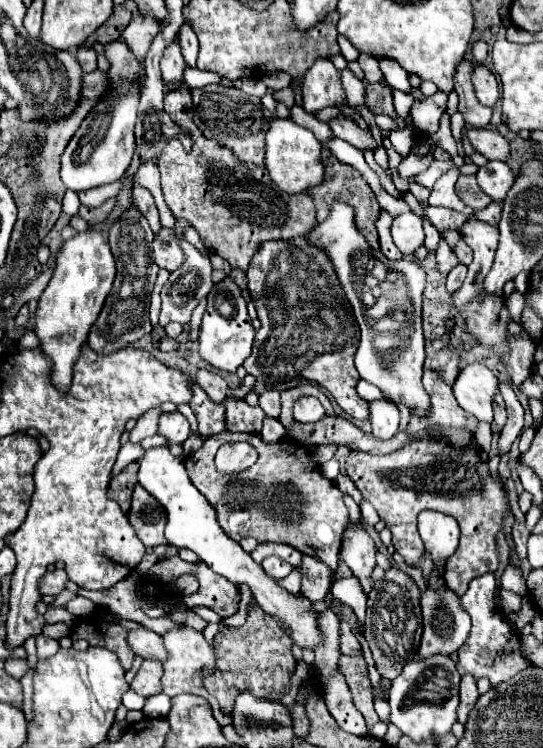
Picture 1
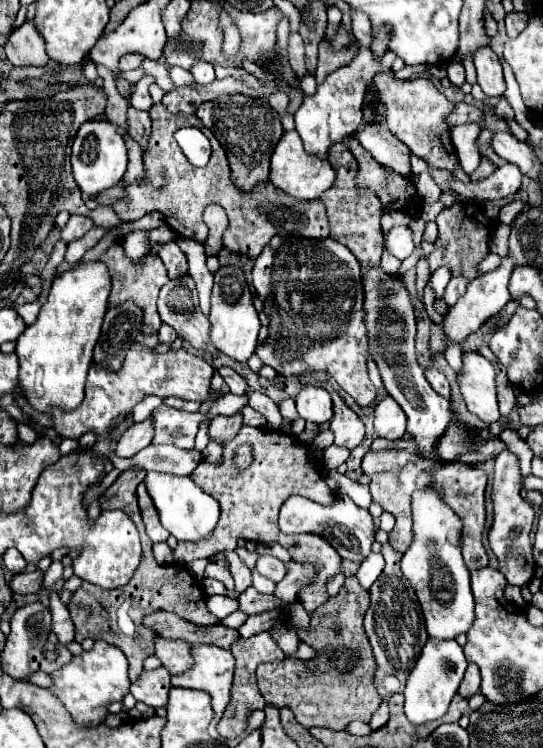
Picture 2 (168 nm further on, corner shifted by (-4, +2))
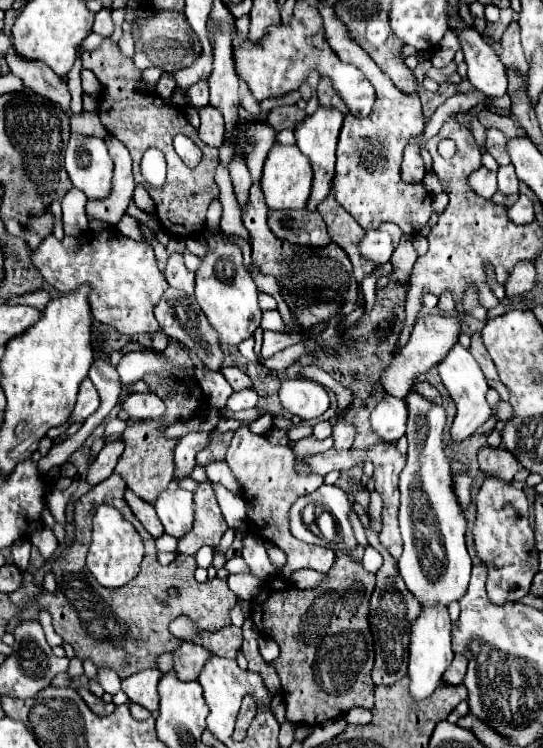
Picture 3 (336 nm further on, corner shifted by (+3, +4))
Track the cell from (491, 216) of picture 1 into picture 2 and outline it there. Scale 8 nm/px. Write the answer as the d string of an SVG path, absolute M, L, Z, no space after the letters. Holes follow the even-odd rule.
M512 201L512 203L508 203L508 205L504 205L502 209L500 209L500 215L498 215L498 219L500 219L500 223L506 223L506 225L512 225L512 221L514 221L514 217L522 211L522 207L524 207L524 203L522 201Z

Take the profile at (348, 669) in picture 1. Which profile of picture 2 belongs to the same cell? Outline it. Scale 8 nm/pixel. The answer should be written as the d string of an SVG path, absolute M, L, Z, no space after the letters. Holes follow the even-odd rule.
M348 577L342 591L332 597L326 605L322 605L310 619L312 631L310 633L298 633L298 637L312 645L314 649L326 649L326 655L318 655L310 661L300 659L284 659L276 663L262 663L256 669L258 675L258 687L266 703L276 705L278 709L288 707L292 709L296 721L310 729L312 727L312 683L332 683L332 689L340 691L338 695L344 699L342 703L342 719L346 721L370 721L372 715L378 711L378 705L382 699L378 697L374 689L374 671L376 661L372 655L370 641L364 633L362 621L364 613L370 605L368 591L360 587L356 577ZM340 627L340 635L334 635L334 629Z

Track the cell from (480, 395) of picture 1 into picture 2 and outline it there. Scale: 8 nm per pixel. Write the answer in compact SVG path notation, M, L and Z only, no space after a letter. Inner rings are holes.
M464 353L462 361L464 365L458 375L458 385L468 411L478 415L486 425L500 419L494 365L480 353Z

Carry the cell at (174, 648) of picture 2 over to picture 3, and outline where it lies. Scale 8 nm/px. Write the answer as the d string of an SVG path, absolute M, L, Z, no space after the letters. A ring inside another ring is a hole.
M183 643L175 651L175 671L179 679L183 681L195 681L199 677L199 671L203 671L203 663L211 657L211 651L205 647L199 647L197 643Z

